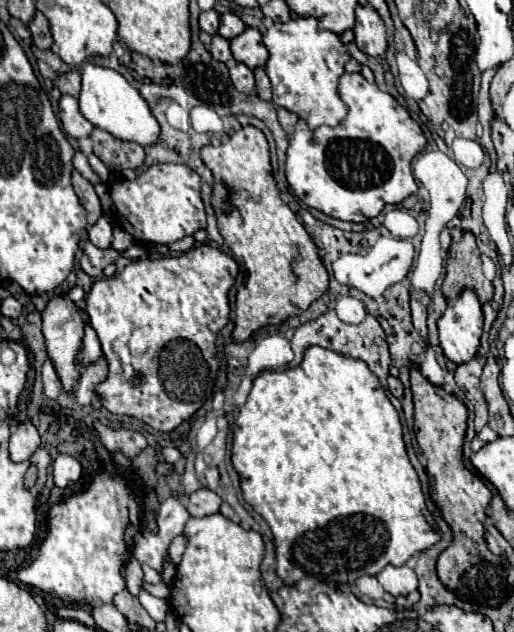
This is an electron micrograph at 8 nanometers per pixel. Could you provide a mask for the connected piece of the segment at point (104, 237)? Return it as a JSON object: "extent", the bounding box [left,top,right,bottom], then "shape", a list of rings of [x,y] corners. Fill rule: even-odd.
{"extent":[88,215,112,249],"shape":[[[102,215],[98,219],[98,223],[88,229],[88,237],[90,237],[90,241],[96,247],[108,249],[110,247],[110,241],[112,241],[112,223],[110,223],[110,219],[106,215]]]}

